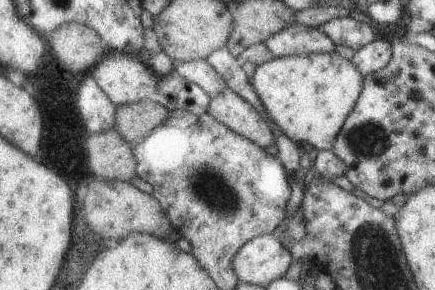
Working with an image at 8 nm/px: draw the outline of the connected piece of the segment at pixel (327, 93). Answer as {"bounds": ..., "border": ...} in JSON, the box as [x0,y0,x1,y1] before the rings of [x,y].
{"bounds":[254,53,364,151],"border":[[[338,53],[274,57],[255,68],[254,90],[270,120],[304,148],[330,151],[364,86],[362,73]]]}

